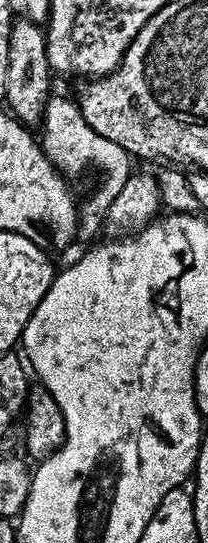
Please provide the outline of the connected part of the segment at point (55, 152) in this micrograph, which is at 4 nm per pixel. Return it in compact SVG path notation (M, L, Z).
M56 96L49 97L44 104L44 121L38 130L38 141L44 148L44 155L65 176L76 174L79 170L88 170L91 166L104 173L104 183L101 184L100 191L85 206L83 203L78 210L76 237L81 243L83 241L84 244L91 243L97 237L95 234L100 229L102 231L105 229L108 209L128 180L130 156L122 148L118 148L114 140L98 136L98 132L94 132L94 128L86 124L86 116L82 116L79 105L73 99L71 102L68 98L56 98Z

